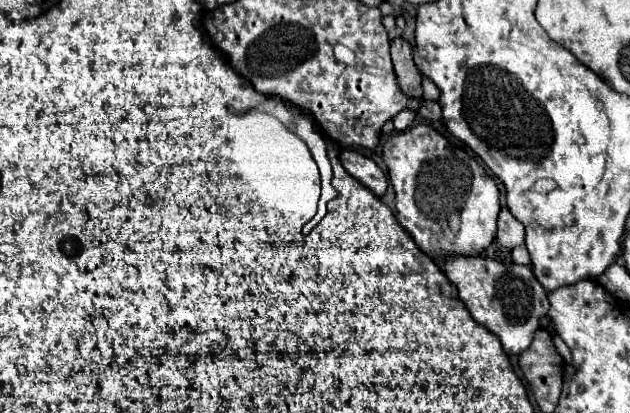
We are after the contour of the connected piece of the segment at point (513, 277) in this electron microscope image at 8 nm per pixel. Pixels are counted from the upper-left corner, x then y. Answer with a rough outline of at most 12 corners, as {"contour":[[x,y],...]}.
{"contour":[[446,258],[446,278],[506,354],[524,352],[546,290],[528,266]]}

